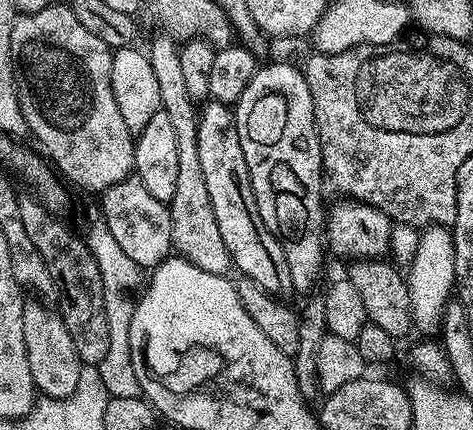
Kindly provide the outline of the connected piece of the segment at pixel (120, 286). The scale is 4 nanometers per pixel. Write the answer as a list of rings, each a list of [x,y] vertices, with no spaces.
[[[93,212],[90,216],[89,223],[83,229],[83,237],[91,256],[95,256],[95,264],[99,264],[99,276],[103,276],[103,308],[107,312],[109,340],[103,360],[96,364],[99,376],[103,376],[103,388],[110,398],[140,398],[139,380],[135,380],[135,368],[131,364],[131,316],[143,286],[143,267],[135,264],[135,260],[123,252],[100,213]]]

